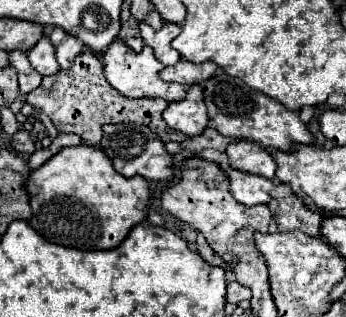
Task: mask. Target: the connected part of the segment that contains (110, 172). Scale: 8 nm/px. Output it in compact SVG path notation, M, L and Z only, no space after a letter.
M89 144L67 146L61 152L57 152L41 168L31 172L25 188L31 196L31 208L33 208L29 226L33 226L35 232L39 232L45 240L61 244L61 246L69 246L69 248L79 248L79 250L117 248L127 238L131 228L147 218L147 206L149 206L147 180L119 176L111 160L99 148Z

